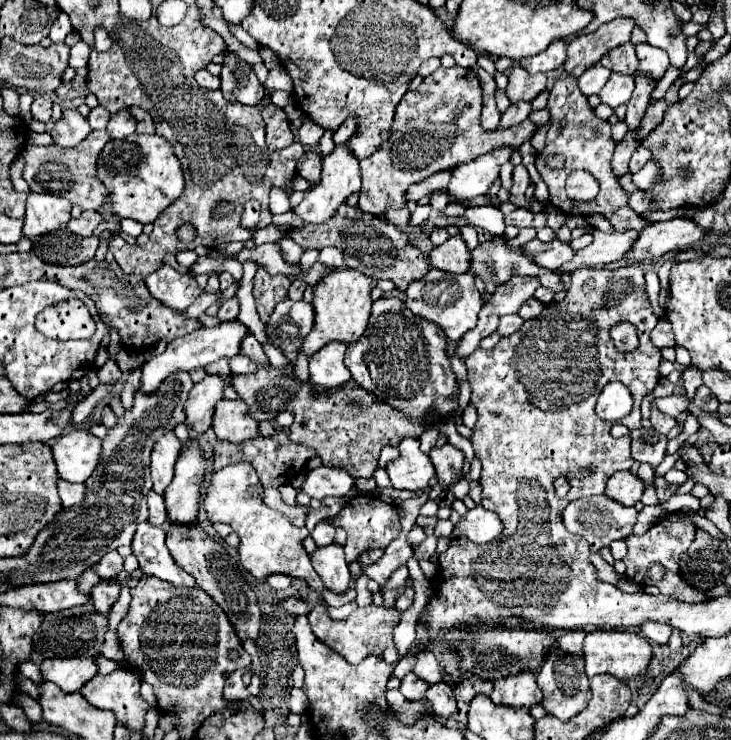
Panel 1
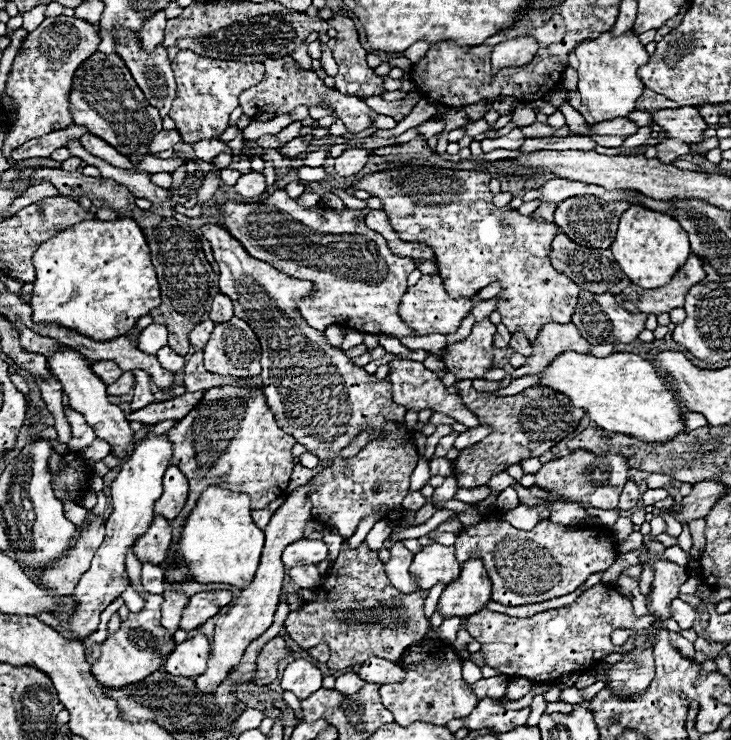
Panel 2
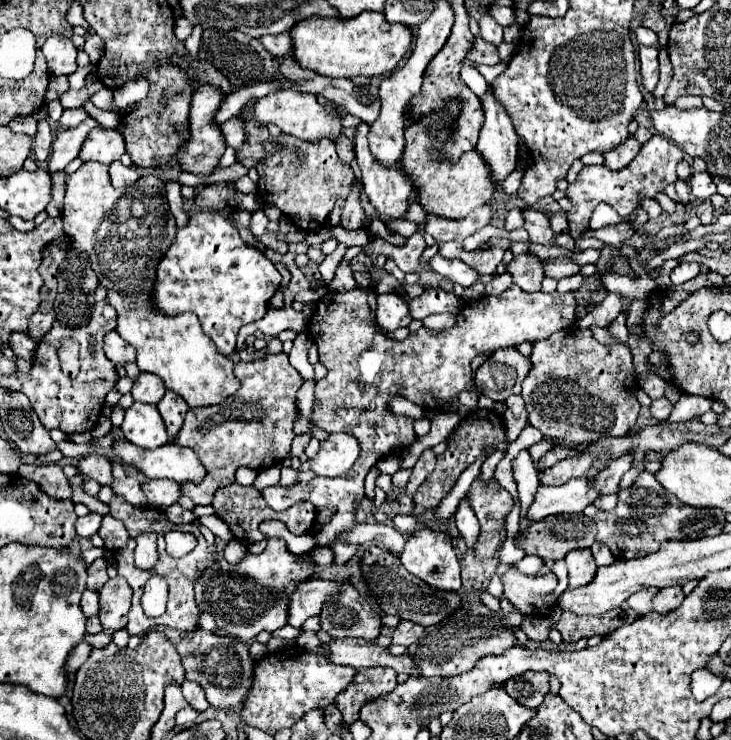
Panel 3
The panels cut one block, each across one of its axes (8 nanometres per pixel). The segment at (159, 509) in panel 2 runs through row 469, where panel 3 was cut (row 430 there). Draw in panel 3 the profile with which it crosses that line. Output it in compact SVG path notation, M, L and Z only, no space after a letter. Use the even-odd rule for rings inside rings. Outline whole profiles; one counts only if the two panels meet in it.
M166 390L164 398L158 402L158 410L164 418L164 424L166 424L170 442L172 442L184 424L184 416L188 412L188 402L184 402L184 398L180 398L178 394L172 394L172 390Z

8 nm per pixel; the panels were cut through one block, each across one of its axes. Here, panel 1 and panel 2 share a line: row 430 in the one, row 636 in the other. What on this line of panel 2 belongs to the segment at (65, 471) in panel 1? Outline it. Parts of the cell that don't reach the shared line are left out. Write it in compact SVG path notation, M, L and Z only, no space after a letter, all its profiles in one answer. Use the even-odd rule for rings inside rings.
M150 426L150 432L140 440L130 460L122 464L120 474L110 486L112 514L106 520L106 538L102 546L98 548L96 556L92 558L90 570L82 574L76 586L76 592L72 596L74 610L68 614L68 622L66 622L66 630L72 640L82 642L90 634L94 634L100 624L100 612L104 612L108 604L118 600L130 584L124 570L126 552L132 548L136 538L142 536L152 524L152 518L154 518L152 504L160 498L162 478L166 468L170 466L170 456L172 456L172 446L168 446L168 440L164 438L164 434L152 434L152 430L154 426Z

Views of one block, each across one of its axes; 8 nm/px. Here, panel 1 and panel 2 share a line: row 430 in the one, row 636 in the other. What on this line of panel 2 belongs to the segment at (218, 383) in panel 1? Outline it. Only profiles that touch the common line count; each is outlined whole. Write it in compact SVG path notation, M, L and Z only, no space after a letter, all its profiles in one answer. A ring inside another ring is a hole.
M206 636L190 638L184 644L178 644L176 650L166 660L166 670L172 676L200 676L208 666L208 654L210 654L210 642Z

